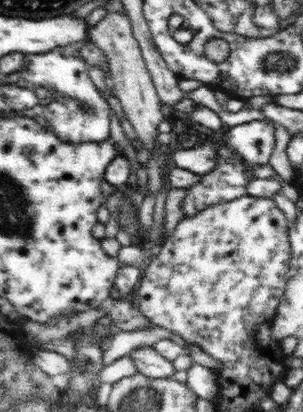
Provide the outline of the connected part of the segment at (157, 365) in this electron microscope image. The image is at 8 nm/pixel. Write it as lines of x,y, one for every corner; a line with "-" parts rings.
151,346
135,348
129,357
134,361
138,373
150,378
170,378
176,372
172,361
158,354

